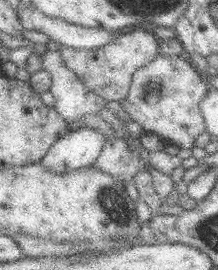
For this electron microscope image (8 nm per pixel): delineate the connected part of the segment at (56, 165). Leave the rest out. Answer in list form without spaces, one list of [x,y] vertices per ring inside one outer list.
[[[91,127],[71,130],[56,141],[41,163],[53,173],[69,173],[88,168],[100,158],[107,142],[103,133]]]

